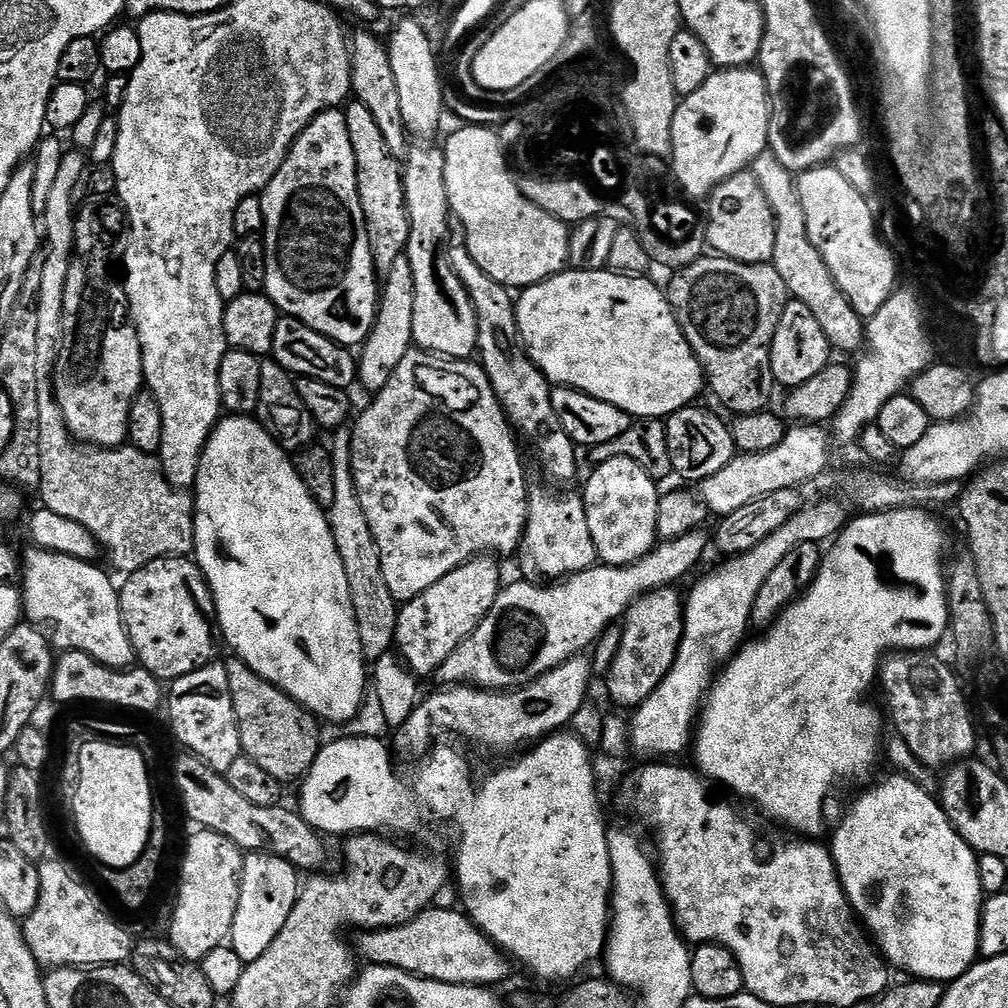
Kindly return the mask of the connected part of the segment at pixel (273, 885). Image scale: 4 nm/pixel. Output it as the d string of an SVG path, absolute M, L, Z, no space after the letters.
M254 852L244 857L244 869L240 875L240 897L238 914L234 914L234 926L230 937L230 947L244 965L262 958L270 947L270 942L278 938L278 930L286 926L290 910L302 887L298 870L290 862L277 856L267 856L265 852Z

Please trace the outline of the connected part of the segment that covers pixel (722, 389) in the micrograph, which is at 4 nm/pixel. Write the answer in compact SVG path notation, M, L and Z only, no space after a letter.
M705 254L690 266L681 268L666 284L666 295L672 312L680 324L686 342L694 350L704 368L707 387L736 416L758 414L769 407L772 400L772 343L785 306L790 299L782 274L766 264L743 264L725 256Z

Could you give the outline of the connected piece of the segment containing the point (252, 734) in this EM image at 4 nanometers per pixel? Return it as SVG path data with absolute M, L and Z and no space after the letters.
M232 658L232 661L227 661L226 667L234 714L240 731L241 753L254 758L254 762L258 762L258 766L262 766L262 770L274 778L285 782L299 781L310 770L322 747L321 725L316 717L282 689L250 670L250 666L243 664L240 659Z

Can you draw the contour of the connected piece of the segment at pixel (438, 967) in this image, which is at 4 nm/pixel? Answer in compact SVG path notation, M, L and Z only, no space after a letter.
M425 908L410 922L399 924L396 928L373 928L359 933L354 940L354 948L361 961L369 965L380 964L383 968L397 968L409 972L411 976L421 976L427 980L437 980L447 984L474 984L477 986L496 986L511 974L513 965L509 957L501 952L471 920L460 910Z

